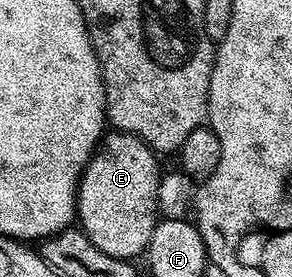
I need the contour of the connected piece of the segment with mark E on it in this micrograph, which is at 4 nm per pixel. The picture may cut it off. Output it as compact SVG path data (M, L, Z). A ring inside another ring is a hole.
M110 130L98 141L98 147L94 155L90 157L86 168L82 171L82 180L78 184L78 202L76 205L76 220L86 237L104 254L112 254L117 260L133 261L147 251L150 239L154 233L154 227L158 225L160 213L157 204L157 190L160 179L158 172L158 160L153 148L149 148L145 142L137 136L131 136L128 132Z

